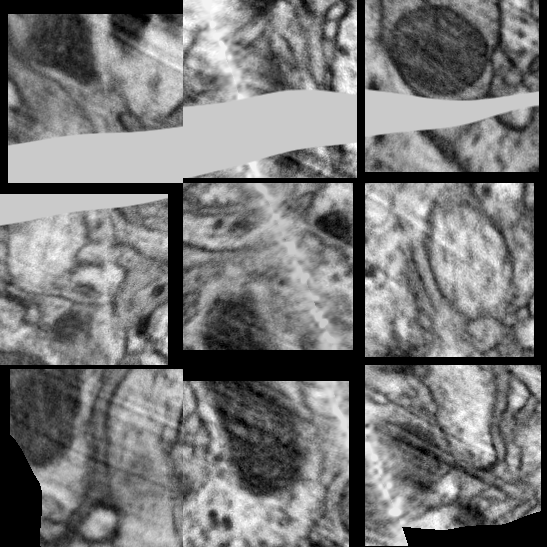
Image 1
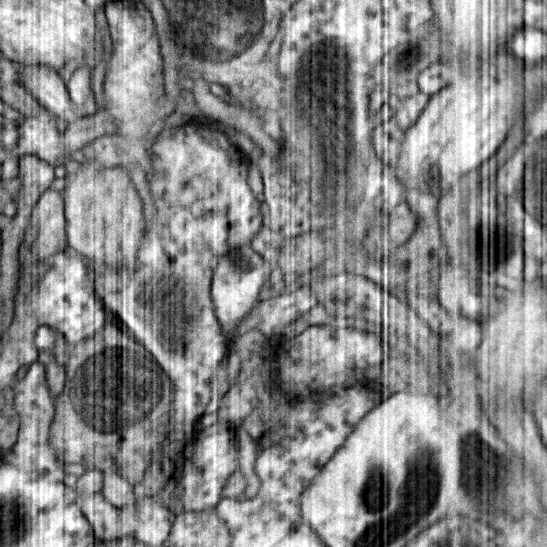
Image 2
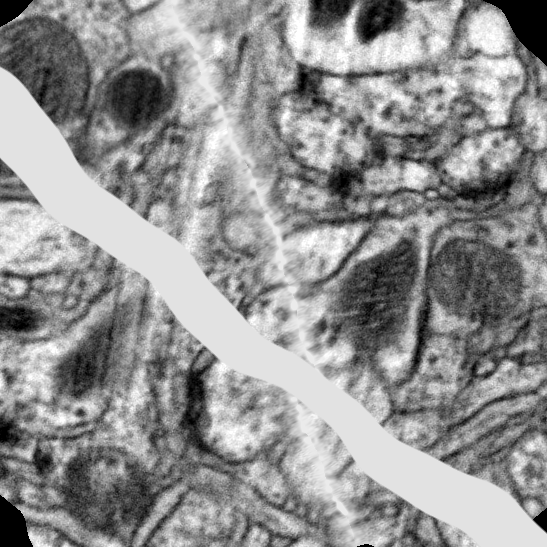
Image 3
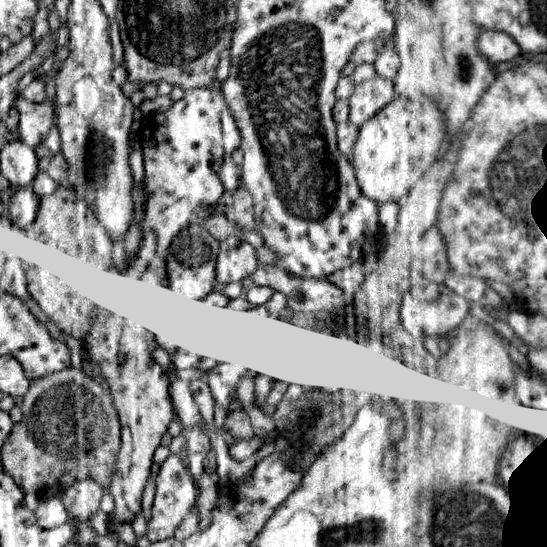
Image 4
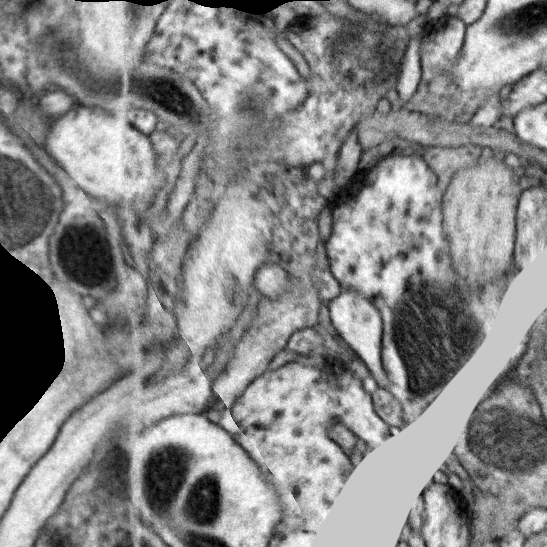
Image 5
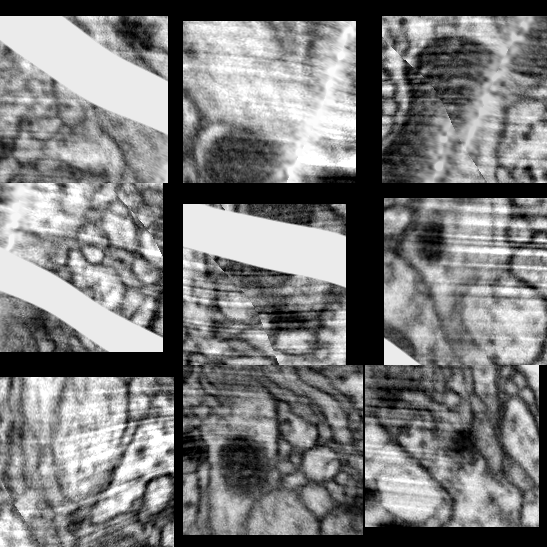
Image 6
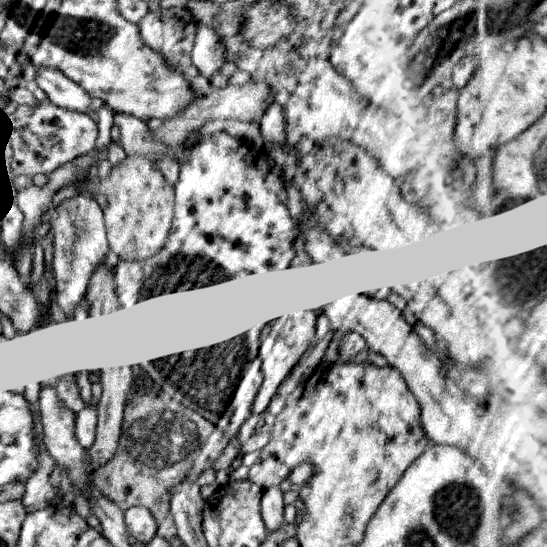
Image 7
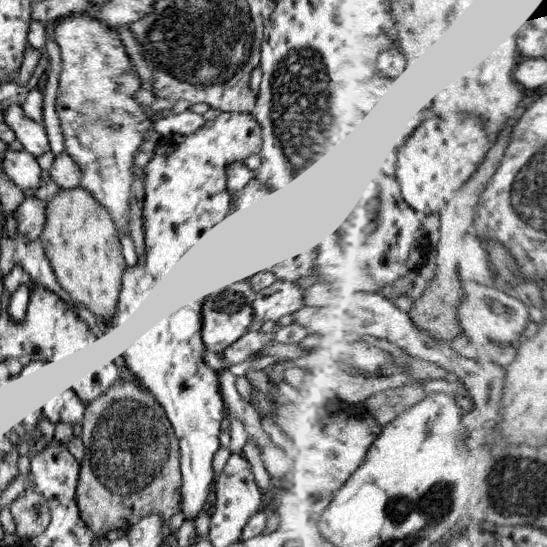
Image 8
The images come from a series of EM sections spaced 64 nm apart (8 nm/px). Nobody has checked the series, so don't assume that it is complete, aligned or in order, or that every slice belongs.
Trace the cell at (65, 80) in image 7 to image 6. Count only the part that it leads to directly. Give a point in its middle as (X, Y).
(298, 432)

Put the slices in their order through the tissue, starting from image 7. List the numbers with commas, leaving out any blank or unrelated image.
7, 5, 3, 2, 1, 8, 4, 6

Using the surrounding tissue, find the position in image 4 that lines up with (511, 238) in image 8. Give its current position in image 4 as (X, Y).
(476, 229)

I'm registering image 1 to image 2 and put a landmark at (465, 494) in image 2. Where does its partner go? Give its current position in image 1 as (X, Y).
(83, 21)

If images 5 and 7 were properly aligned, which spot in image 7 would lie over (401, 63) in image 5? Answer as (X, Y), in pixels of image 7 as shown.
(216, 40)

